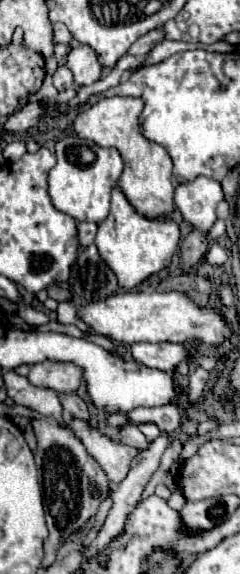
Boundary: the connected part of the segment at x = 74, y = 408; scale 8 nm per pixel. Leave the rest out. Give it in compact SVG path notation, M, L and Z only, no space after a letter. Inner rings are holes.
M71 392L71 394L57 394L57 396L59 396L59 402L61 402L61 406L63 406L65 412L73 414L75 418L89 420L89 412L85 408L85 402L75 392Z

